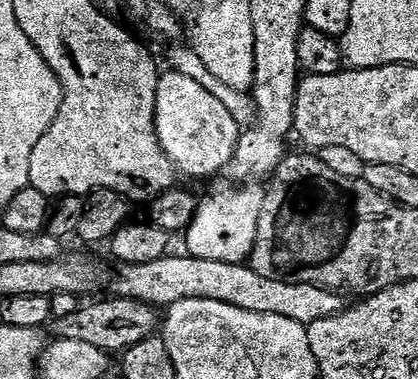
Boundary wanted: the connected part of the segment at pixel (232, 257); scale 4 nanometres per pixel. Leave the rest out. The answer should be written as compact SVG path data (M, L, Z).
M244 184L240 190L216 190L209 198L201 197L196 215L188 225L187 253L202 260L222 260L226 264L247 263L256 243L258 220L262 216L265 187L260 184Z

